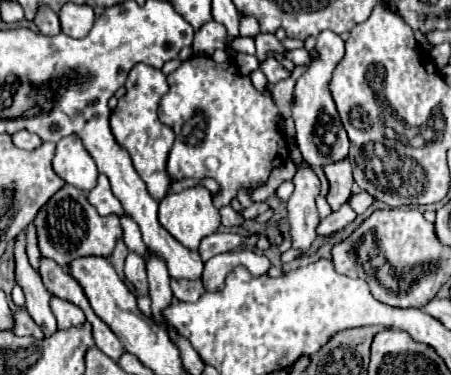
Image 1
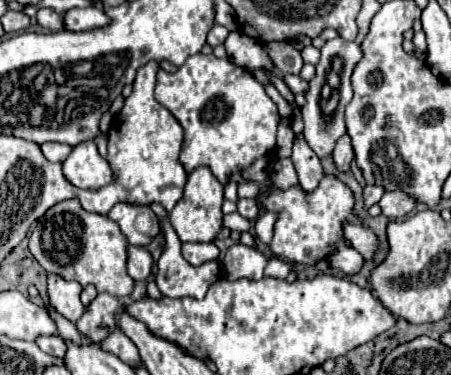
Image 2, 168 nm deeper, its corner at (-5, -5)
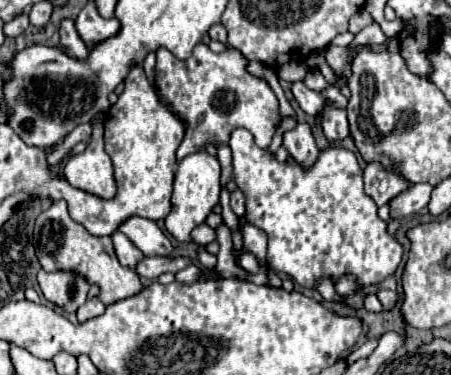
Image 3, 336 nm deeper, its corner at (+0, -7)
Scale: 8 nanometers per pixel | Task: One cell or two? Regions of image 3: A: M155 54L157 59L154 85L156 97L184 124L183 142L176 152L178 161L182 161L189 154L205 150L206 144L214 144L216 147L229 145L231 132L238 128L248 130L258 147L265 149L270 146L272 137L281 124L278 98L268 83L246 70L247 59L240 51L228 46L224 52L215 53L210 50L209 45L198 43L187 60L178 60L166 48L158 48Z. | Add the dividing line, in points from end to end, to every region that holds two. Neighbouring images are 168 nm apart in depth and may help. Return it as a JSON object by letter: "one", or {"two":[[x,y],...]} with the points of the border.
{"A":"one"}

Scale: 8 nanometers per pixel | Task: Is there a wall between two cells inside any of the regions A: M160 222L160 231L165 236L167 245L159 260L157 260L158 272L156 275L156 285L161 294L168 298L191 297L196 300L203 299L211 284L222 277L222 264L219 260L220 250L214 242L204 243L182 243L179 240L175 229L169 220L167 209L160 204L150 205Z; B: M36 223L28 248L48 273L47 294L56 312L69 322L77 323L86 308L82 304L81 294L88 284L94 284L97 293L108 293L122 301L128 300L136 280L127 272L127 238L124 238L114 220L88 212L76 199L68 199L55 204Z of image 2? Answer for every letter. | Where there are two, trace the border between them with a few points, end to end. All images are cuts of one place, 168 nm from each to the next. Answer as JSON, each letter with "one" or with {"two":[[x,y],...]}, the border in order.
{"A":{"two":[[182,243],[180,254],[192,265],[200,265],[205,261],[218,259]]},"B":{"two":[[48,274],[56,273],[70,278],[82,287]]}}

